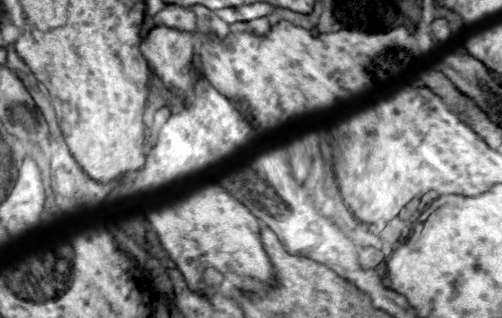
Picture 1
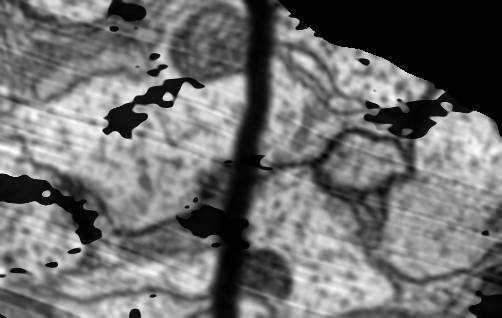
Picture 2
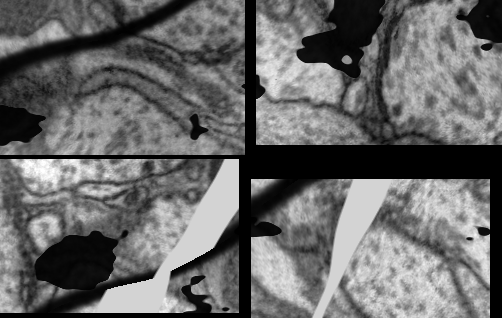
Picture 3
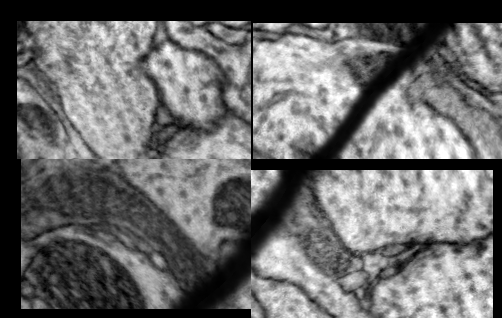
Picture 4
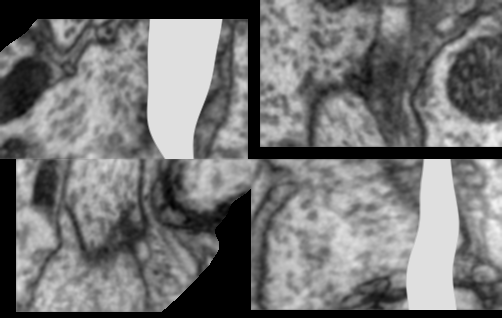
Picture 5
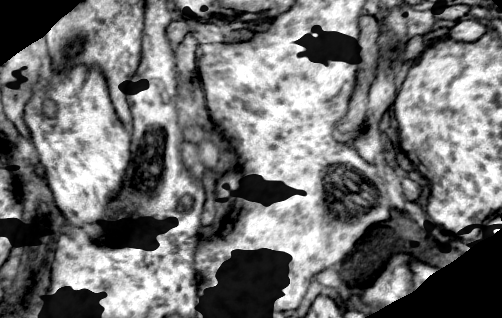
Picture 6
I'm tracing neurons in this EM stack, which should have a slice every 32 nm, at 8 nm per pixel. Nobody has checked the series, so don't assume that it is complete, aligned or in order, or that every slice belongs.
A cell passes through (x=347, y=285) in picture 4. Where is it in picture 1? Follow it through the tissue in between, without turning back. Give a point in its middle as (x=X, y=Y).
(x=369, y=258)

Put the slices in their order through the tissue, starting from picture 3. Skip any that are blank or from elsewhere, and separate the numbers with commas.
3, 5, 1, 6, 2, 4

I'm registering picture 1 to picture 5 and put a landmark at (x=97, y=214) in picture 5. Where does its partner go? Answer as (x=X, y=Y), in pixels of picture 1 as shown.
(x=231, y=248)

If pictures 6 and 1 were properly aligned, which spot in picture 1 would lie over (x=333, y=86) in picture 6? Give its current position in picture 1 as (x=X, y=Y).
(x=437, y=117)

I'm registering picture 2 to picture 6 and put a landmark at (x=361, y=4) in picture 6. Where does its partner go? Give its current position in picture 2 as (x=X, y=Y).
(x=29, y=107)

